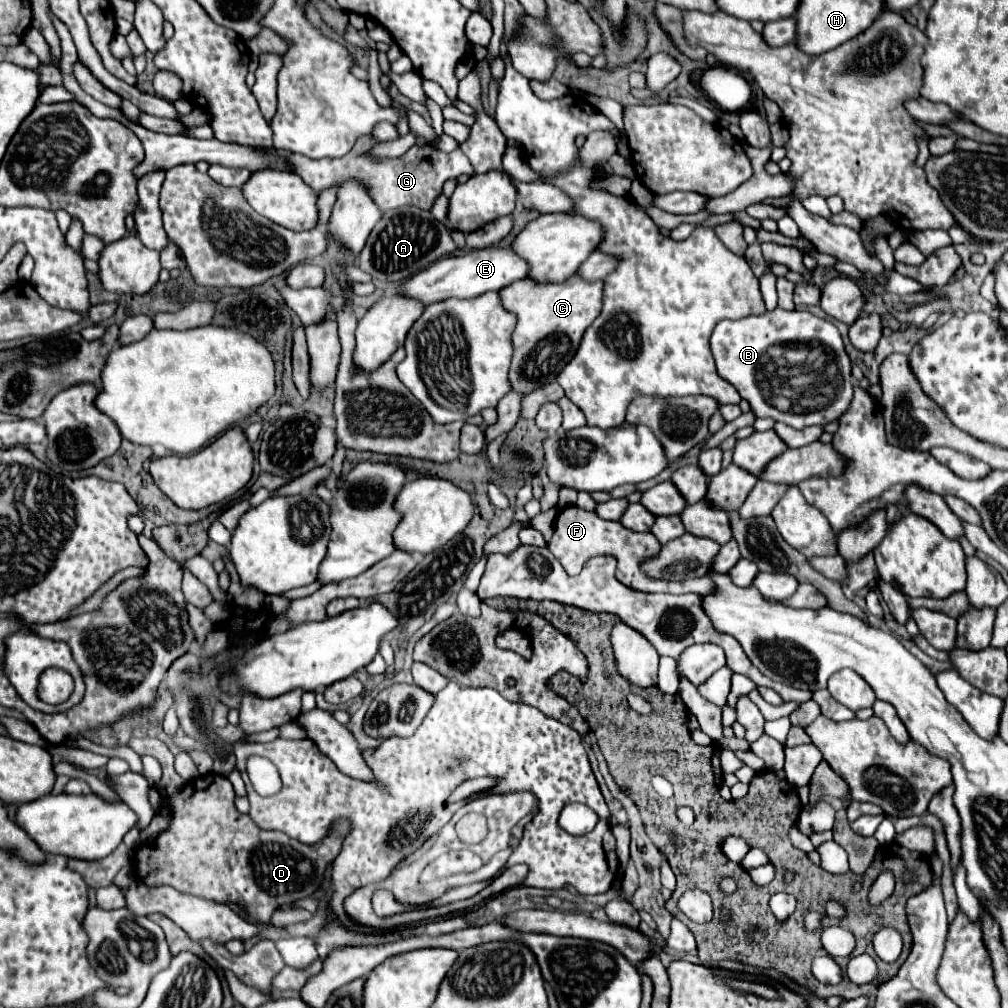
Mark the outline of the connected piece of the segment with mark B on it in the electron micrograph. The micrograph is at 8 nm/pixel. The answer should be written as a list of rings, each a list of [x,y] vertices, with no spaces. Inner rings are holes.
[[[765,311],[761,315],[749,315],[737,321],[721,321],[711,335],[711,351],[717,363],[717,373],[733,383],[743,399],[749,401],[753,415],[771,417],[773,421],[781,421],[793,429],[805,429],[809,425],[827,425],[839,419],[853,399],[853,383],[851,383],[851,359],[845,353],[841,335],[837,327],[825,319],[811,315],[809,311]],[[781,399],[789,399],[785,403],[785,411],[777,409]]]

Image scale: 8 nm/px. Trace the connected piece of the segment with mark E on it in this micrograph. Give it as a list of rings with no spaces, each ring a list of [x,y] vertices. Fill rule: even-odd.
[[[483,247],[471,249],[457,257],[443,257],[437,263],[429,265],[425,271],[419,271],[409,281],[405,281],[397,293],[405,293],[413,299],[421,299],[425,305],[433,301],[443,301],[449,297],[469,299],[479,297],[487,291],[501,291],[503,287],[511,285],[517,279],[525,279],[529,273],[529,265],[523,257],[519,257],[509,247]]]

